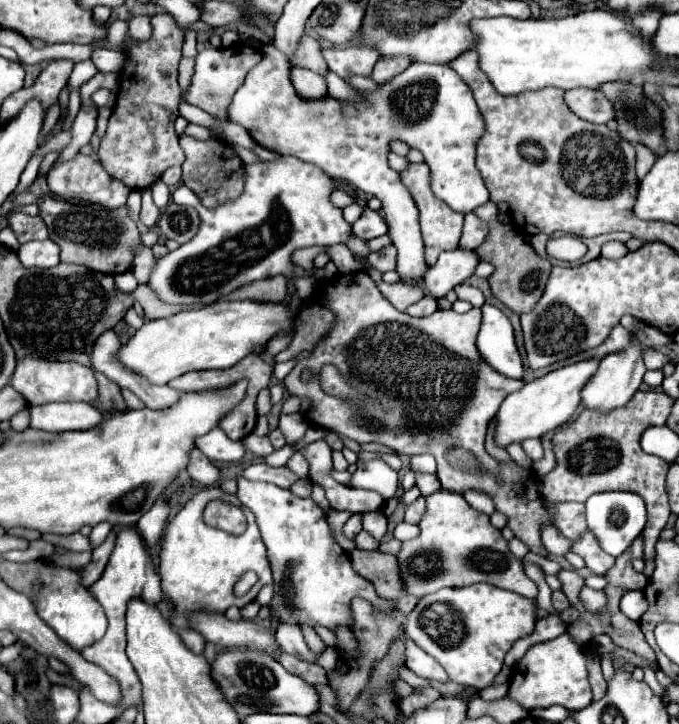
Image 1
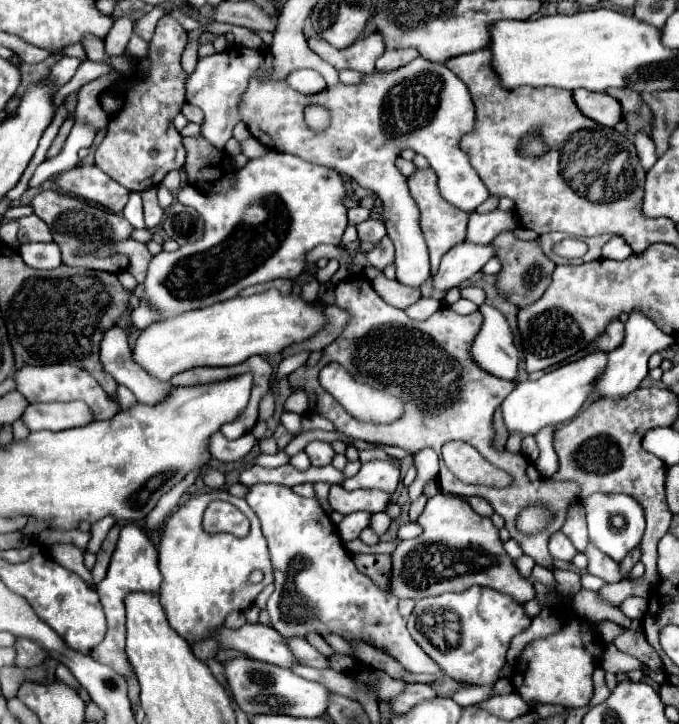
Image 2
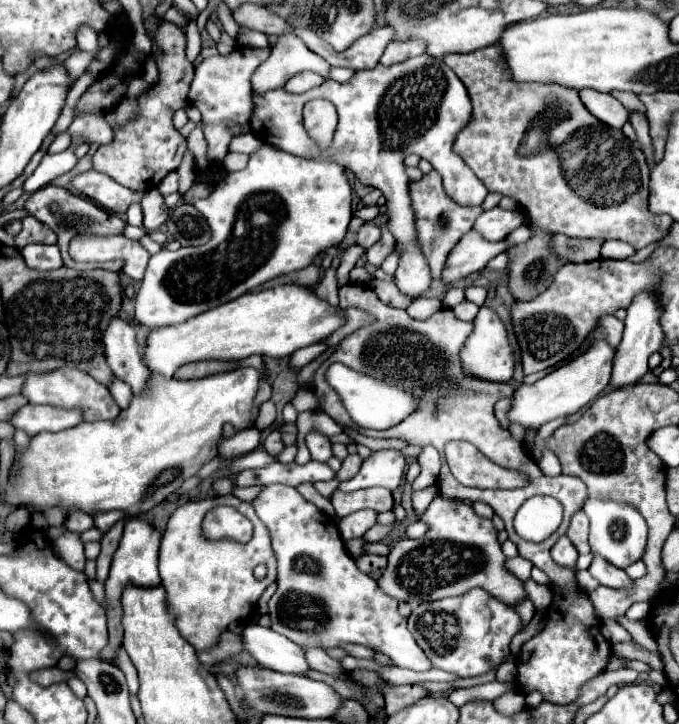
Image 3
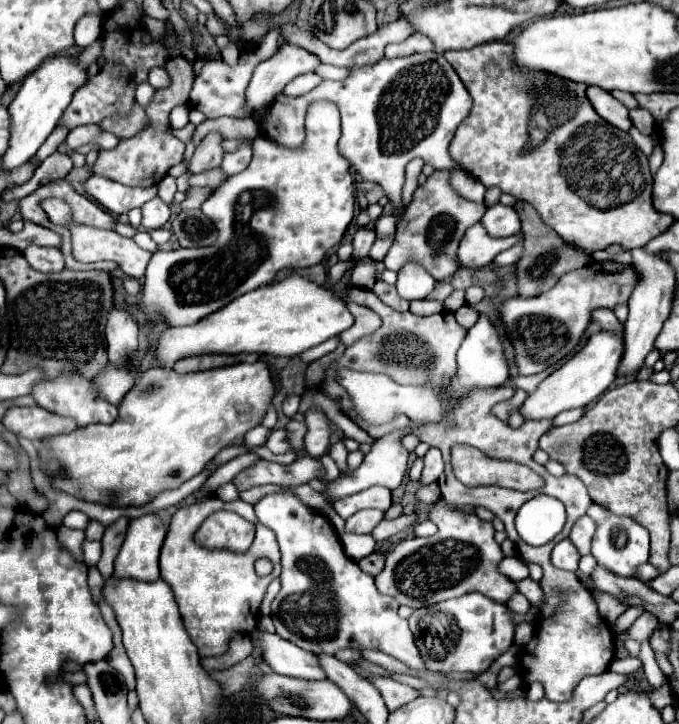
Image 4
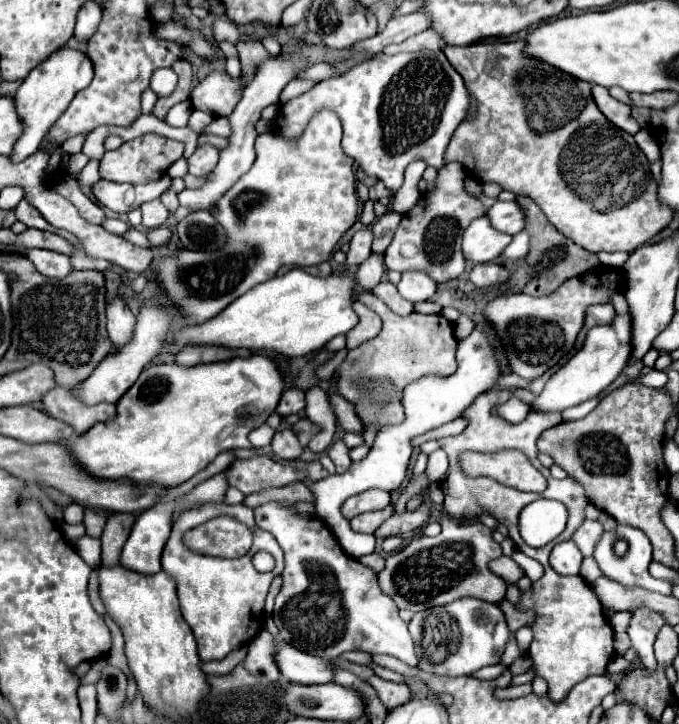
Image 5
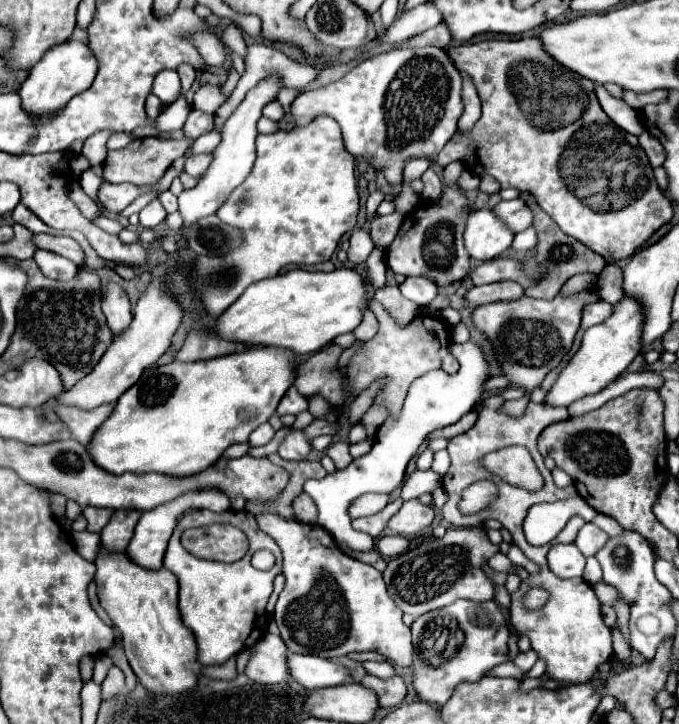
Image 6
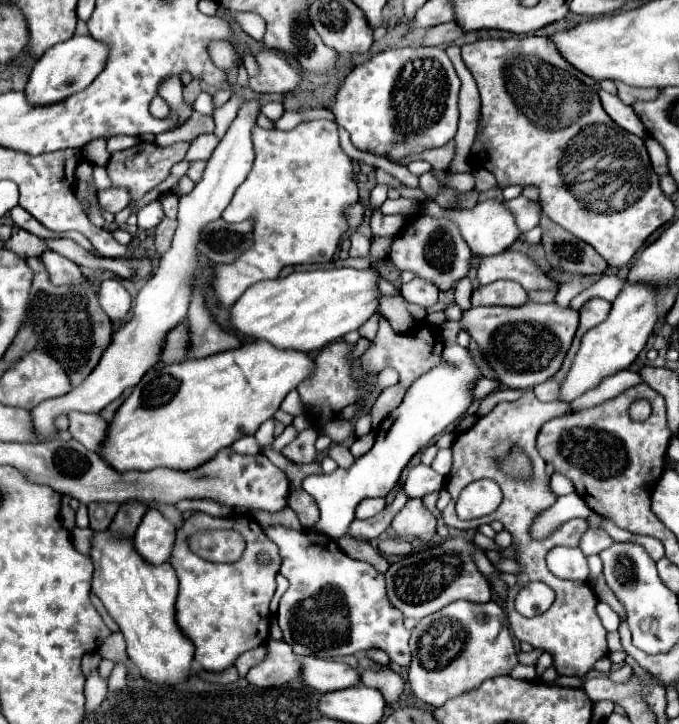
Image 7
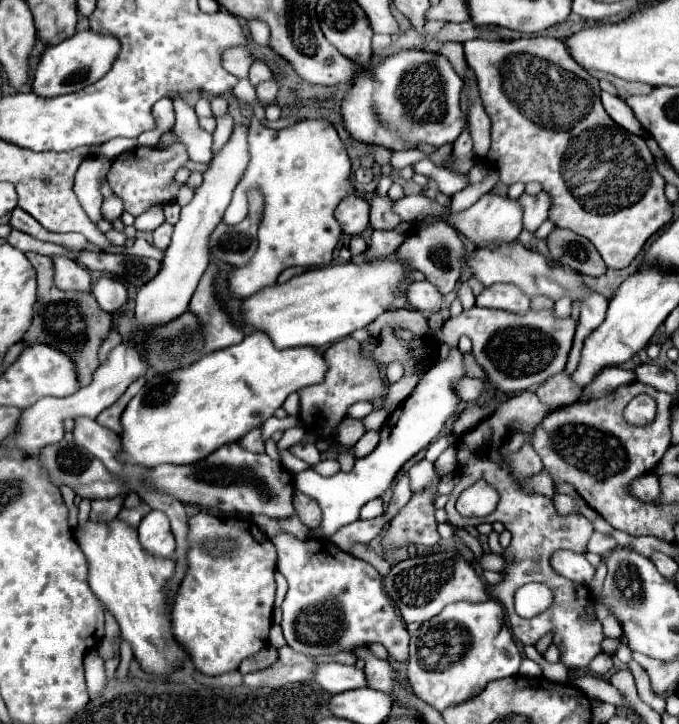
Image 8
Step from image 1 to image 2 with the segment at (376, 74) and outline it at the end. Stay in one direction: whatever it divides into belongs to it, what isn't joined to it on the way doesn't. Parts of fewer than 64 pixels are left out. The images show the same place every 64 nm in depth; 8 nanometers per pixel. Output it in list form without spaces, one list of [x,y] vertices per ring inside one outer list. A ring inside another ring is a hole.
[[[400,48],[400,50],[386,50],[378,60],[376,60],[376,70],[392,70],[408,64],[418,56],[416,48]]]

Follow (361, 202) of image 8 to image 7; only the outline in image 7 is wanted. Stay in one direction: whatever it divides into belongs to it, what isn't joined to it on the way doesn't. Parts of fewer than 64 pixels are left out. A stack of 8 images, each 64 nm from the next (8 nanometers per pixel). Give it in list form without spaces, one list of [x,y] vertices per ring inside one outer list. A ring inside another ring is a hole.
[[[360,202],[352,204],[352,206],[344,212],[344,218],[346,218],[346,222],[348,222],[350,228],[358,228],[360,222],[362,222],[362,218],[364,218],[364,206],[362,206]]]

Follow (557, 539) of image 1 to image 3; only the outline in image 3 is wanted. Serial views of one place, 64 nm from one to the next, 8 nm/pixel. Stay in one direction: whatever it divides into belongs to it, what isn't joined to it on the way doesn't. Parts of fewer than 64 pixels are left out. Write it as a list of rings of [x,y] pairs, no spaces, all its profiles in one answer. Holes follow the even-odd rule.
[[[562,536],[552,548],[552,560],[556,564],[560,564],[560,566],[574,568],[576,566],[576,558],[578,558],[578,552],[576,552],[574,544],[566,536]]]

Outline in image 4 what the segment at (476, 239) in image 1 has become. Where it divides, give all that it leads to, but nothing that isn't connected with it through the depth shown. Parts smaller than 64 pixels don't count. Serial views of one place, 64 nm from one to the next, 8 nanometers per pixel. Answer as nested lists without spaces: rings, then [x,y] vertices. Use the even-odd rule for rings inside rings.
[[[494,204],[486,210],[482,218],[484,228],[488,228],[490,236],[514,236],[520,232],[520,218],[512,206]]]

